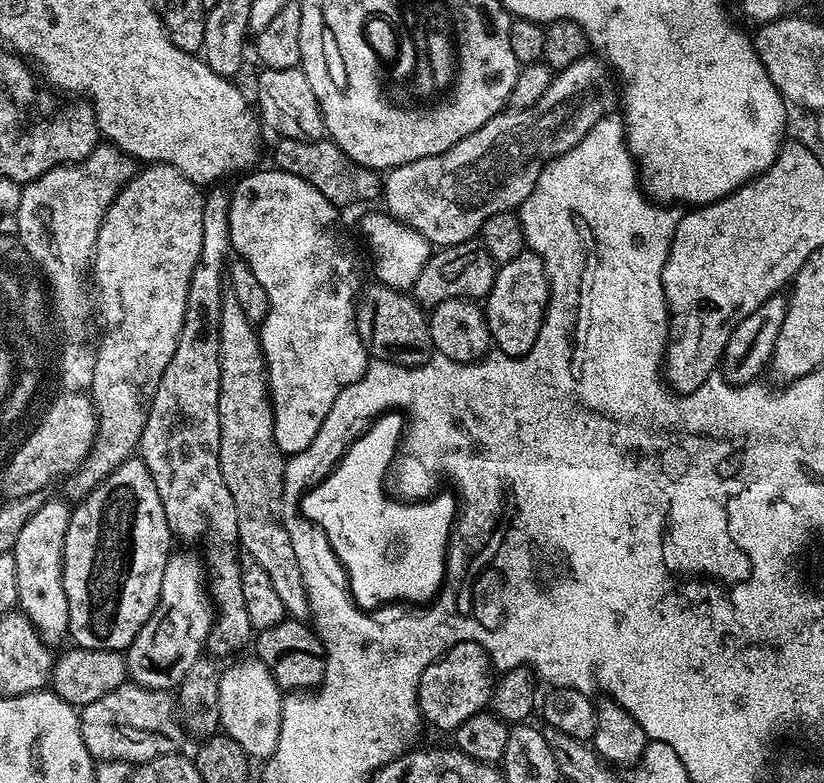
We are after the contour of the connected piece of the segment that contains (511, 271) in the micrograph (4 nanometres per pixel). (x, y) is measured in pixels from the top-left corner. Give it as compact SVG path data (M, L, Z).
M531 250L497 267L494 286L487 294L483 309L493 345L499 351L508 356L525 356L532 349L548 308L548 278L543 258Z

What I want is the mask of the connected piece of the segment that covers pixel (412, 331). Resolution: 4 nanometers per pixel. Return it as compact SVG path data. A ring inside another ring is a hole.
M373 283L373 288L359 297L356 306L356 332L375 359L413 368L425 364L434 354L428 316L407 291L399 292Z

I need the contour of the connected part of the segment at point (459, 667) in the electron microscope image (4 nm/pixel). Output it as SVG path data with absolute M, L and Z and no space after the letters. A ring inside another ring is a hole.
M462 642L422 670L416 691L416 706L423 719L425 716L434 727L452 734L458 726L462 726L462 722L466 722L466 718L474 718L474 714L489 707L493 687L494 669L487 650L474 642Z

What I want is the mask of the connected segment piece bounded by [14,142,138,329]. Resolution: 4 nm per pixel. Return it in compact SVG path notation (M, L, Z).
M100 142L82 161L82 166L60 164L37 180L23 185L21 204L14 213L16 236L25 254L40 267L38 272L46 281L50 293L50 312L56 322L83 329L88 315L91 312L93 315L93 303L91 306L88 302L90 288L86 283L86 273L92 262L92 251L96 249L98 230L106 210L137 171L133 157L125 156L119 148L107 142Z

